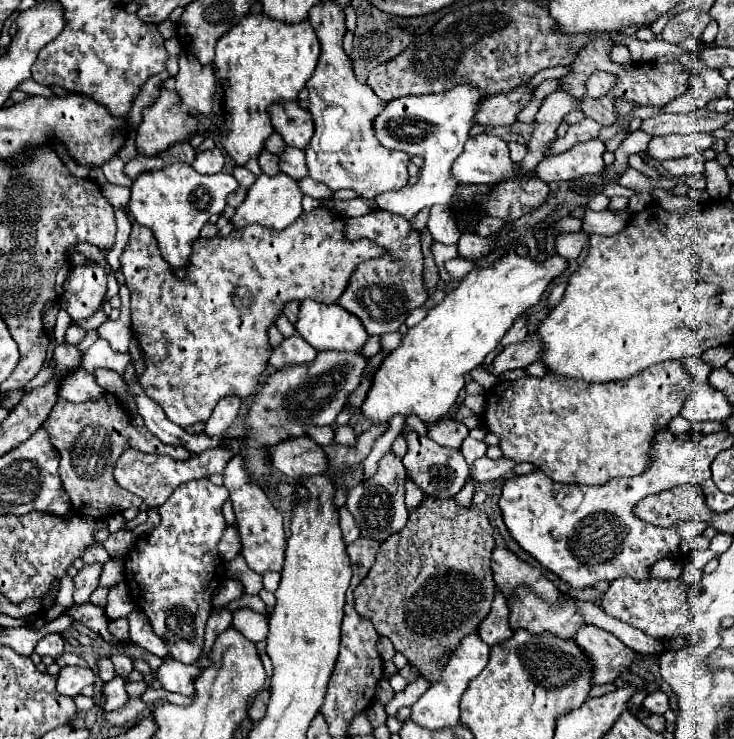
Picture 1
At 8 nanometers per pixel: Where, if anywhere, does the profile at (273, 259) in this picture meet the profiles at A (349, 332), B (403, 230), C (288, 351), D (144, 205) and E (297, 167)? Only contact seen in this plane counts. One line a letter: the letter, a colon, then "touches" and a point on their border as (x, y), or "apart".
A: touches (317, 300)
B: touches (360, 262)
C: touches (268, 356)
D: touches (156, 242)
E: apart

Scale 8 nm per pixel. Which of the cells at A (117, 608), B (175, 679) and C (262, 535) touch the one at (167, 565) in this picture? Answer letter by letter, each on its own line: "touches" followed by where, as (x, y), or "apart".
A: touches (129, 594)
B: touches (181, 662)
C: touches (227, 490)

